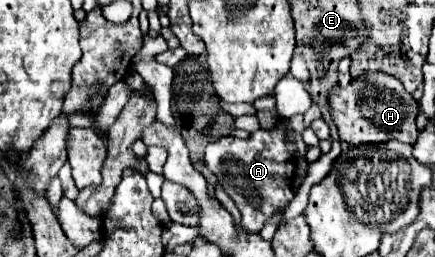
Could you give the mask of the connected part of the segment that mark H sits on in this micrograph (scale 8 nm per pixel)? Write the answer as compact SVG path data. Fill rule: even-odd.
M375 72L355 82L349 82L347 88L335 86L329 102L331 116L339 130L339 136L343 142L351 146L383 144L389 140L413 144L417 140L419 132L415 128L415 118L419 114L419 104L409 92L405 92L403 84L393 76Z

